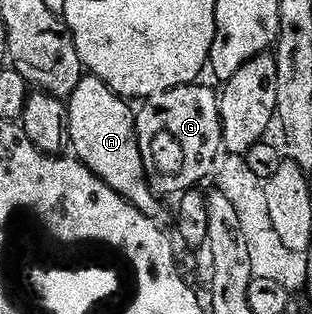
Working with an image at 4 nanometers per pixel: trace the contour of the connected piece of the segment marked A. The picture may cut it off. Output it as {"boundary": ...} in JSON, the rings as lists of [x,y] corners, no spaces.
{"boundary":[[[85,74],[78,82],[78,90],[67,101],[66,136],[73,148],[75,159],[85,164],[110,190],[122,194],[138,210],[155,217],[161,197],[153,192],[142,162],[136,137],[136,112],[125,97],[119,96],[106,82]]]}

